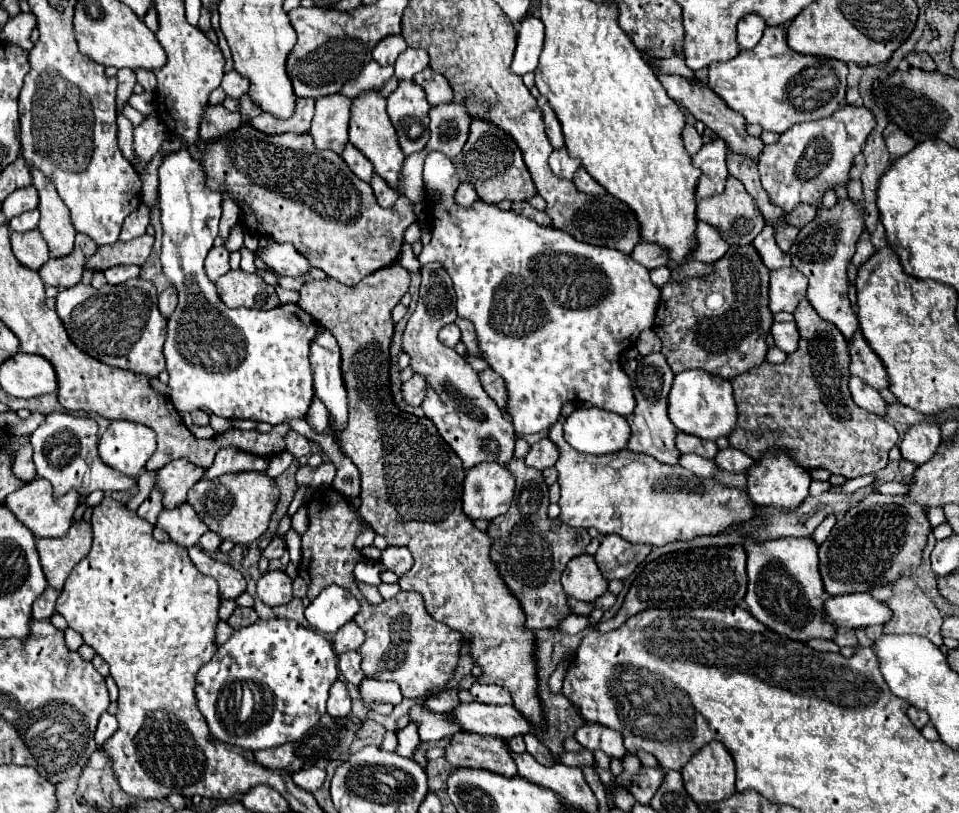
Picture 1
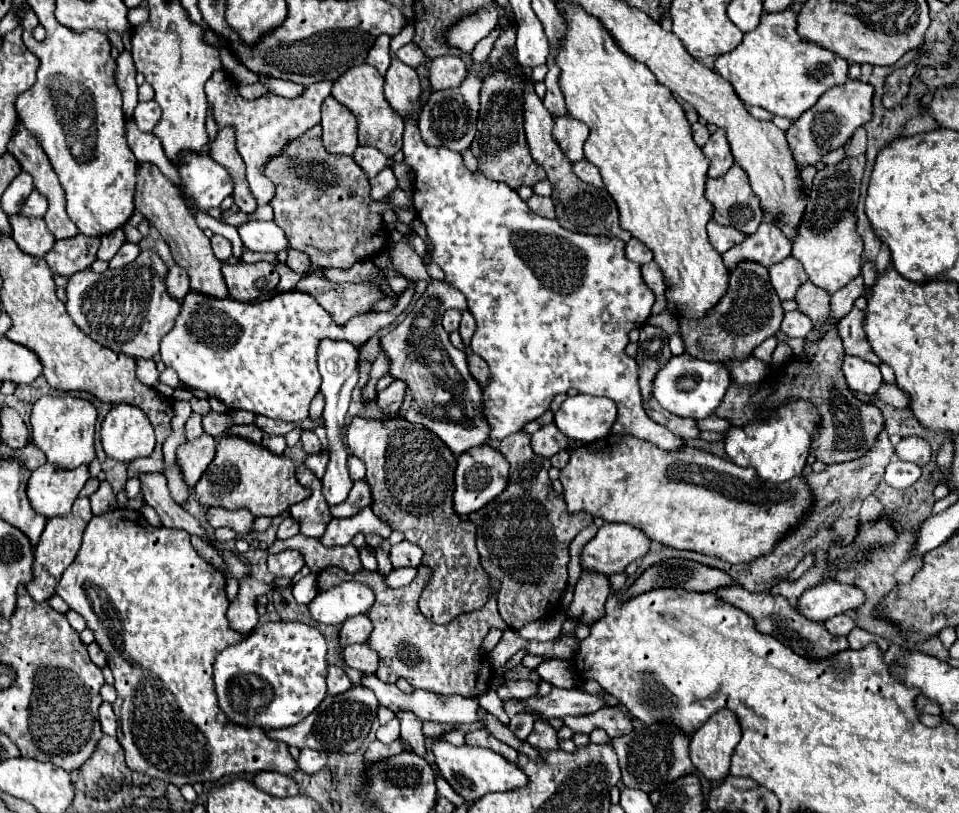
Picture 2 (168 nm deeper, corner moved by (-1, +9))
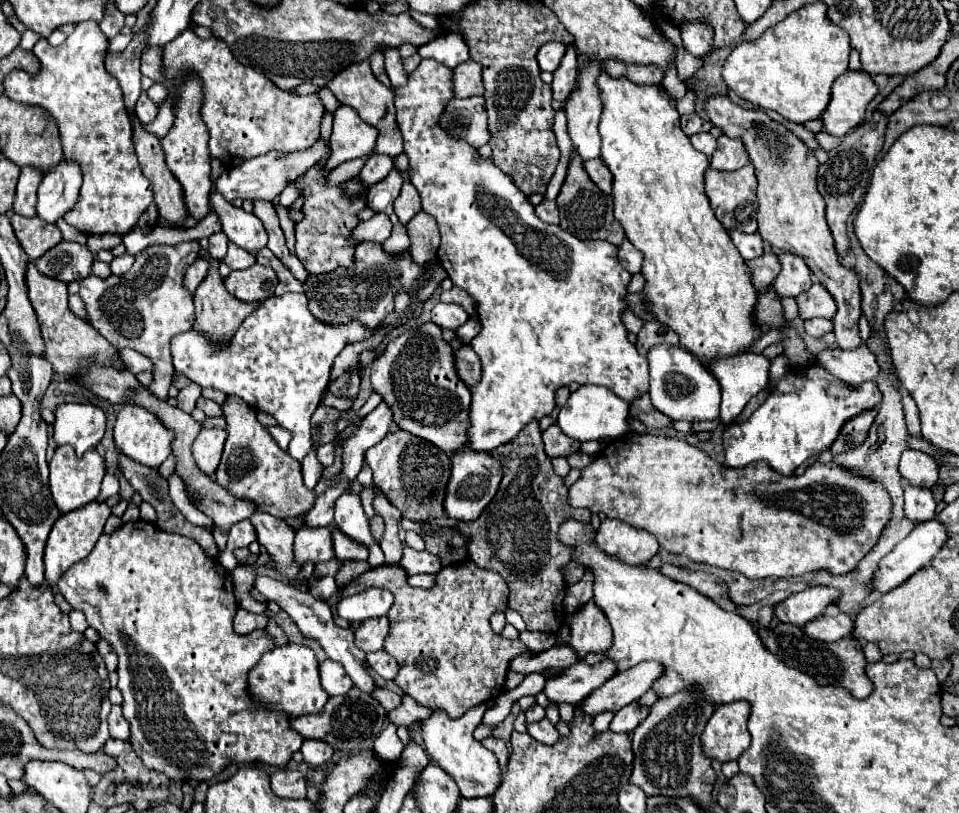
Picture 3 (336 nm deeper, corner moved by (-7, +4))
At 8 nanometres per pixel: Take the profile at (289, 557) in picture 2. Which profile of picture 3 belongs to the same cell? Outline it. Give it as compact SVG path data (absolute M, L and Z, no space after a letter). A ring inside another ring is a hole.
M303 527L297 531L297 541L295 541L295 553L297 561L307 563L321 563L329 561L335 557L333 551L333 537L331 537L331 527Z

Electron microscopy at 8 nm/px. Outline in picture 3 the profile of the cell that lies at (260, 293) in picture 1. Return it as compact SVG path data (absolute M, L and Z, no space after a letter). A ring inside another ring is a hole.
M259 263L251 265L243 271L231 271L231 275L225 279L227 291L245 303L261 301L261 299L273 295L275 285L277 285L275 271L271 267L265 267Z

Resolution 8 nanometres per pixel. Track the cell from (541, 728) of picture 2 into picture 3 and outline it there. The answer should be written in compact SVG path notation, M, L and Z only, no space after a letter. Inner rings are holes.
M545 717L545 719L541 719L541 721L535 721L535 723L527 723L527 733L533 737L533 739L537 739L537 741L541 741L541 743L555 743L557 739L559 739L559 733L557 733L557 729L555 729L555 725Z

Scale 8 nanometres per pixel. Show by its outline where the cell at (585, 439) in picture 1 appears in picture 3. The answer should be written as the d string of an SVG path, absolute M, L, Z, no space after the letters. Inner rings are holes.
M581 385L577 391L573 391L567 399L567 403L561 407L557 425L567 433L567 437L575 437L577 441L593 441L593 439L617 439L629 431L627 423L629 405L617 397L611 389L601 385Z

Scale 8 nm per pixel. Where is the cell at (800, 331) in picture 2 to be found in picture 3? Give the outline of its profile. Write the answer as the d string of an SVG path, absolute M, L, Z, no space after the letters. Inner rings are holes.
M809 319L809 321L805 321L805 331L813 337L821 337L821 335L833 331L833 321L829 321L829 319Z

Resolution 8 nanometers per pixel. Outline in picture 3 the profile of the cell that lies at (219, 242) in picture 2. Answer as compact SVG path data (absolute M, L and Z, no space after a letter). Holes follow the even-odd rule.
M213 233L209 237L209 255L217 261L221 261L221 257L225 257L225 249L227 249L227 237L225 233Z

